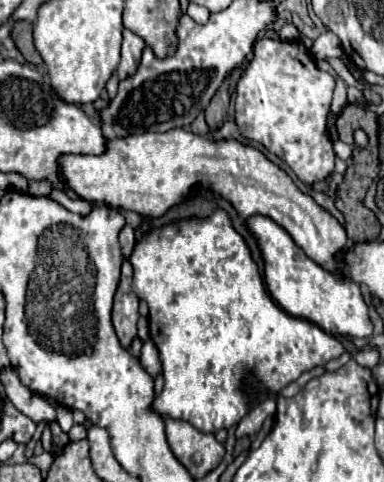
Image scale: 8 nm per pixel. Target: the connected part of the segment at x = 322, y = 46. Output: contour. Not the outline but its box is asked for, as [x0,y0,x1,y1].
[312,32,342,58]

